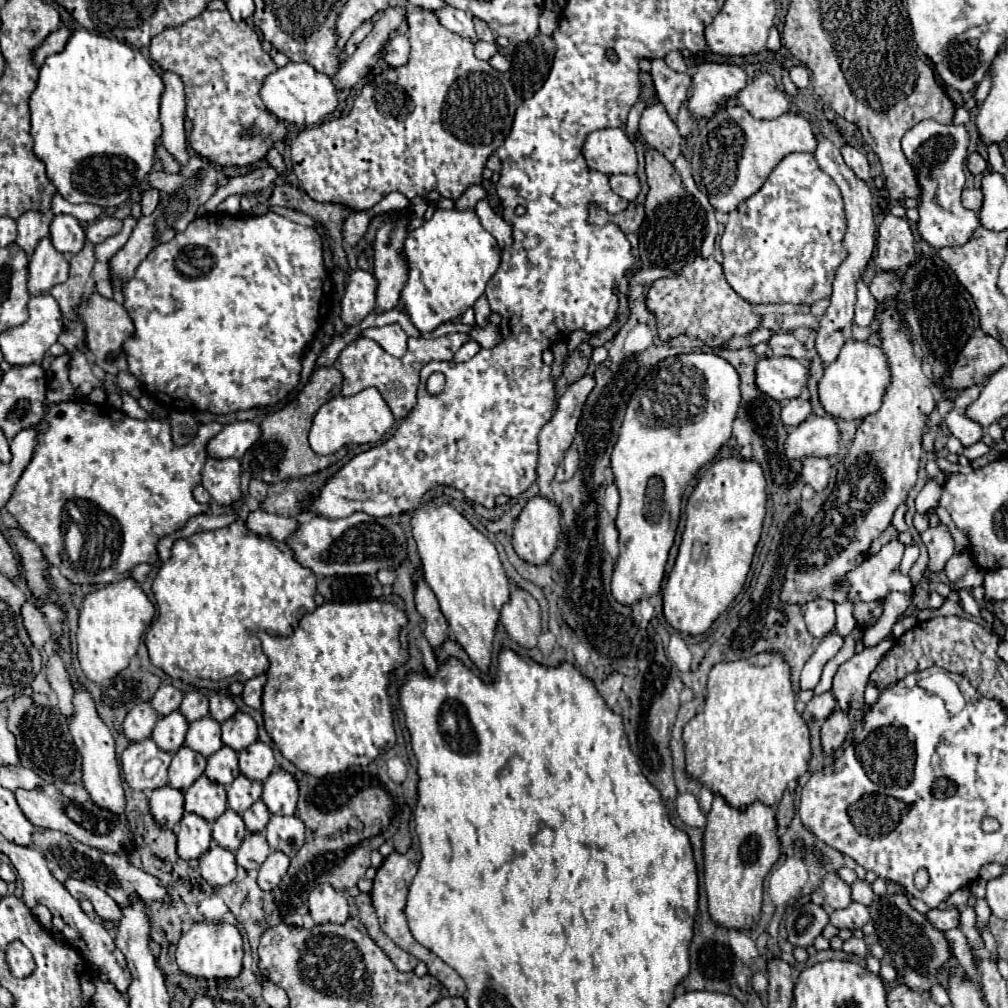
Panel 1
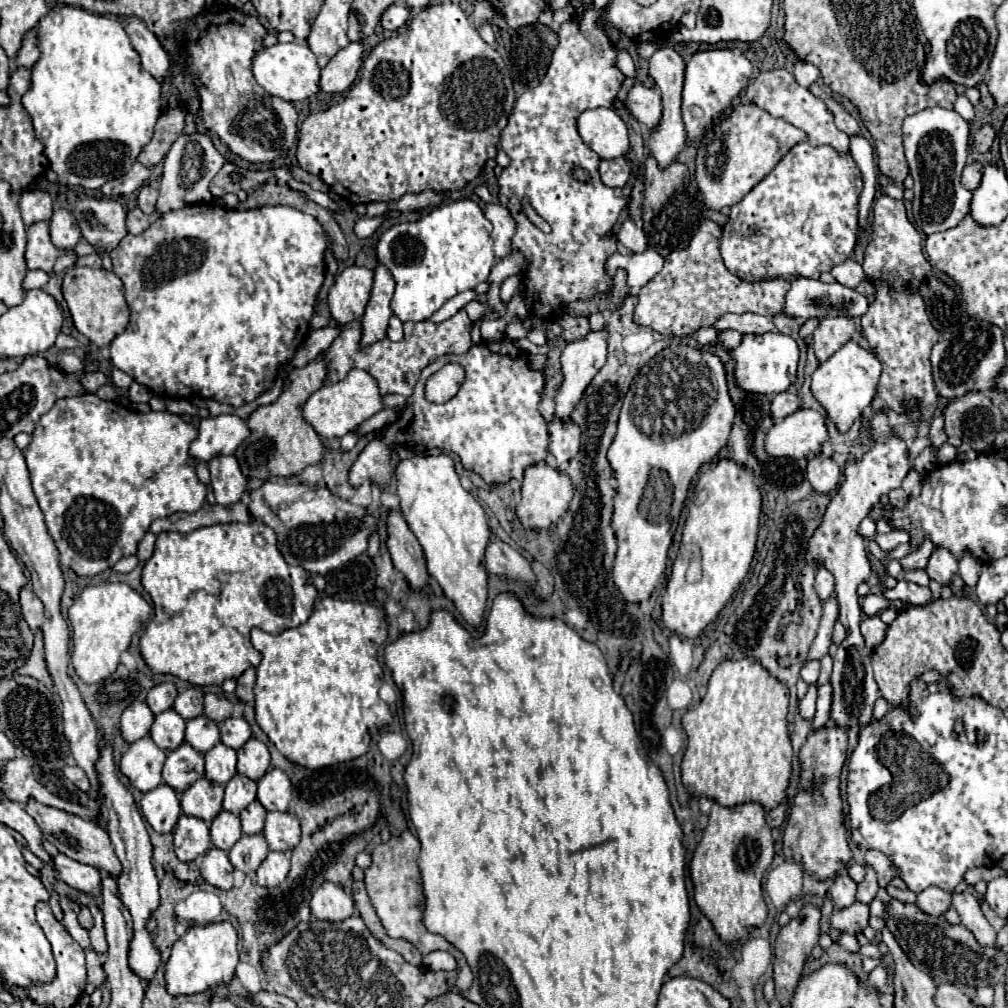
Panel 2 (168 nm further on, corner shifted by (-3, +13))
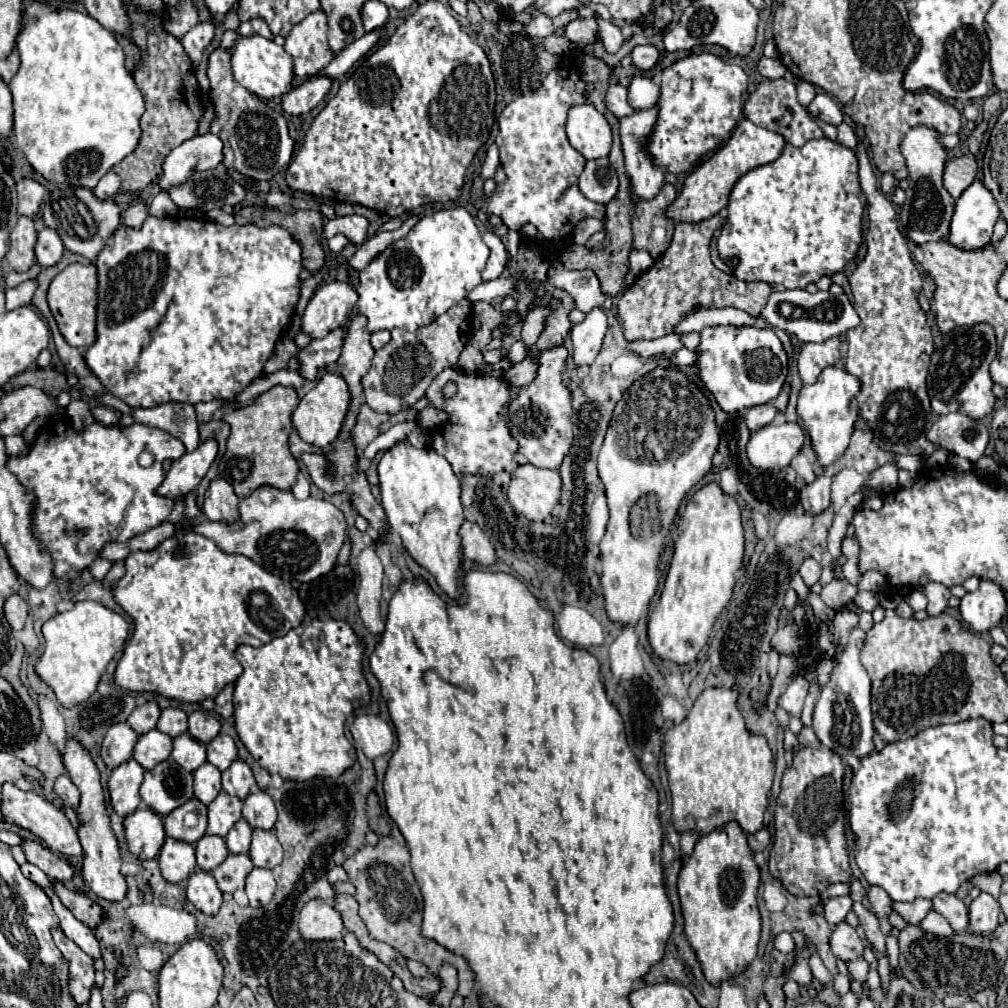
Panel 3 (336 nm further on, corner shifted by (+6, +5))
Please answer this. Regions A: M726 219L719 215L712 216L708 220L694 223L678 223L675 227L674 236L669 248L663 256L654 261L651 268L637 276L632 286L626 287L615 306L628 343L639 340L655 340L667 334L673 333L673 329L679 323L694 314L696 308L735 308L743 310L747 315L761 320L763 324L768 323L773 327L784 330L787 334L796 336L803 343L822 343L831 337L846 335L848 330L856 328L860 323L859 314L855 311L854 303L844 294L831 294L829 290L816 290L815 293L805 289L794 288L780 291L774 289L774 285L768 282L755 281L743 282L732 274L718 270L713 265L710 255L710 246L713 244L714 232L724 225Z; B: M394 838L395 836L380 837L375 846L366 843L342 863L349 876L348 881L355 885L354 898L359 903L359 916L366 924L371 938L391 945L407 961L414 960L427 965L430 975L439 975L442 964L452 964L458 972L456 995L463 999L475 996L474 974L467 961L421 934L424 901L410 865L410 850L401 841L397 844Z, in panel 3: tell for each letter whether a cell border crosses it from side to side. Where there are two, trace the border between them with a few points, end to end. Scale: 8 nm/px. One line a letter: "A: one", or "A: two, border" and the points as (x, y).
A: two, border (775, 290), (770, 294), (762, 308), (759, 316), (760, 319)
B: one

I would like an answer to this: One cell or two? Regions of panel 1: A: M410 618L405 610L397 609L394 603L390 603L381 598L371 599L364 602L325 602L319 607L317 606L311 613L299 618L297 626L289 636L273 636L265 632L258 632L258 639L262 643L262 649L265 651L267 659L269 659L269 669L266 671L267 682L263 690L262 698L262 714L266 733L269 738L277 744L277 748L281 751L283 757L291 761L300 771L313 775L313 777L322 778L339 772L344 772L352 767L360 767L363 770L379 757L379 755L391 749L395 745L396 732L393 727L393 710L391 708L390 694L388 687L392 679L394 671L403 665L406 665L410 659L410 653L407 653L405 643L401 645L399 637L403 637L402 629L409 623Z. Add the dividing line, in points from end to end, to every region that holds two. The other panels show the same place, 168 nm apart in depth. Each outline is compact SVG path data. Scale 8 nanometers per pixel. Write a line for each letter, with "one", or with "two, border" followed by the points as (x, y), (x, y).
A: one

